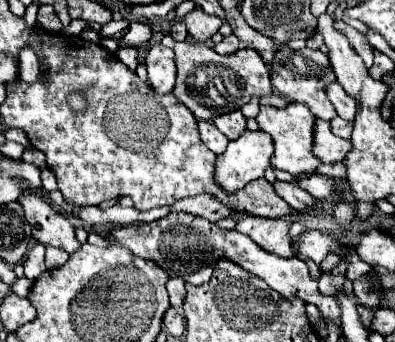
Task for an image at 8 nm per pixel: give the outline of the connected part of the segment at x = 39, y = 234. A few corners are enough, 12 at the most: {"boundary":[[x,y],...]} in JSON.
{"boundary":[[34,191],[20,197],[32,237],[66,253],[80,249],[74,227]]}

